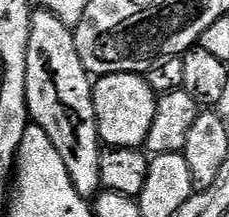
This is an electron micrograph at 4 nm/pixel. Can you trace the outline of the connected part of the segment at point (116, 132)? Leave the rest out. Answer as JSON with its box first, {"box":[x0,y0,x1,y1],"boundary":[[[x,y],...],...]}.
{"box":[93,74,157,150],"boundary":[[[103,74],[94,81],[93,103],[97,131],[106,147],[118,146],[136,150],[144,147],[157,112],[157,93],[149,86],[148,77],[140,74]]]}

